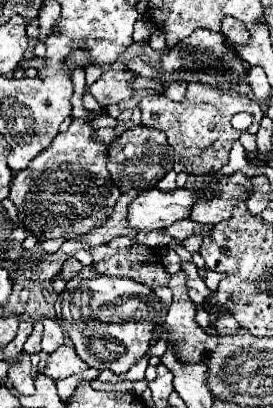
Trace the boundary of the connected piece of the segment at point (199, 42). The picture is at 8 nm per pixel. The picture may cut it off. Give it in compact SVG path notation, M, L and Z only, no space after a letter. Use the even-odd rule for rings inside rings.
M204 28L196 30L192 36L188 36L188 40L182 40L180 44L176 44L176 48L170 48L162 54L162 70L164 72L208 72L208 74L218 74L224 72L236 80L246 76L244 70L244 62L236 56L236 52L230 48L230 44L226 44L224 36L220 36L218 32L208 32Z

